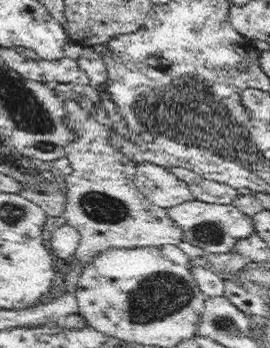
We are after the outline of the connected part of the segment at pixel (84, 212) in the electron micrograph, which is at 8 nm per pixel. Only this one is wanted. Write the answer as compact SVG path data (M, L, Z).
M84 95L65 102L70 124L80 128L76 142L70 144L67 150L73 169L69 176L63 178L67 199L62 215L81 234L76 252L79 266L88 264L92 256L108 248L161 247L164 244L179 245L184 241L184 230L167 209L152 204L137 189L133 181L137 162L118 149L111 127L96 120L93 102Z

